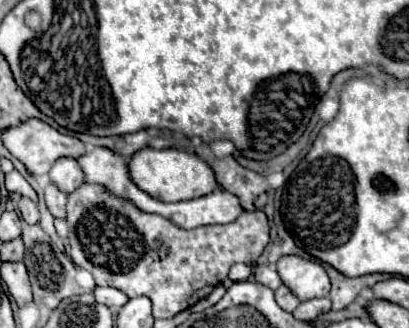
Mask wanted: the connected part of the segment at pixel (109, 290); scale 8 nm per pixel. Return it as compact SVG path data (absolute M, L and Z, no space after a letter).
M96 287L94 297L98 303L104 303L110 309L120 309L128 301L128 297L120 289L114 289L114 287Z

